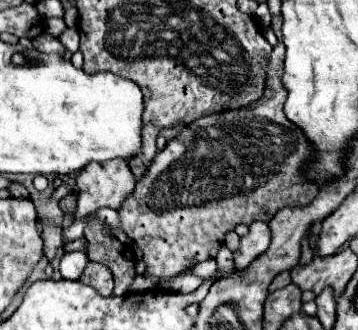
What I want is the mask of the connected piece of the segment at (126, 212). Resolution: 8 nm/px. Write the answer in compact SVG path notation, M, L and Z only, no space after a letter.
M278 43L268 59L264 95L244 107L226 109L208 117L200 117L186 125L168 145L156 153L142 181L136 183L134 193L128 197L124 207L118 211L126 235L144 253L148 275L168 279L186 271L192 263L216 259L224 237L236 225L250 225L254 221L270 221L284 207L302 207L314 201L320 187L304 181L300 169L310 161L310 143L304 133L292 125L284 115L286 93L280 85L284 73L284 43Z

